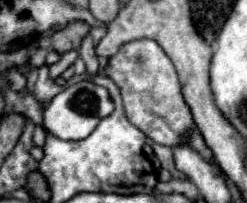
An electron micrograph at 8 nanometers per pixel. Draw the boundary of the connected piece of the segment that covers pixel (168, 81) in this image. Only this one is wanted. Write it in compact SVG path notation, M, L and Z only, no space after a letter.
M132 40L120 46L120 50L108 60L104 74L120 86L128 120L148 138L164 146L176 146L186 134L186 142L190 142L190 146L196 148L204 158L212 160L212 152L204 144L204 138L192 122L192 114L180 94L178 74L170 58L154 40Z

